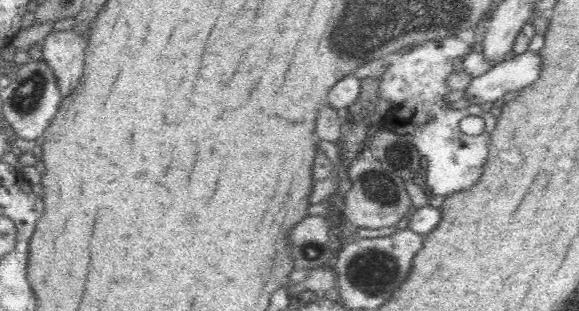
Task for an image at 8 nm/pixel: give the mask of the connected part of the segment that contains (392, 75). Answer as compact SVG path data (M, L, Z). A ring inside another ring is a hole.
M451 36L441 41L429 40L425 45L413 47L409 53L401 56L380 77L378 86L379 99L389 100L392 105L379 126L396 130L398 135L405 136L405 138L416 146L418 152L427 158L426 185L433 195L448 196L452 193L469 189L481 177L483 165L485 165L485 159L487 159L489 153L488 147L491 133L494 133L497 126L497 118L491 112L484 111L480 107L480 104L471 104L463 110L452 110L446 108L447 103L443 102L443 95L453 91L447 85L446 79L454 71L453 65L455 65L455 59L471 52L471 46L457 36ZM469 115L483 117L486 125L481 135L473 137L465 135L461 131L459 122L463 117L469 117Z

